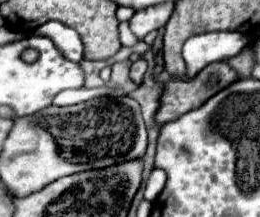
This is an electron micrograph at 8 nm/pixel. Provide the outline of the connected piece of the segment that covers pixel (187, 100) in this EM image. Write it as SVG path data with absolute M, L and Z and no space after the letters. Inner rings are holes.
M223 61L207 65L201 73L197 73L193 79L173 79L165 85L161 107L155 115L157 123L169 123L179 119L183 113L201 107L209 97L213 97L219 89L227 87L229 83L237 81L239 75L231 71ZM211 77L217 77L219 81L215 85L209 83Z

